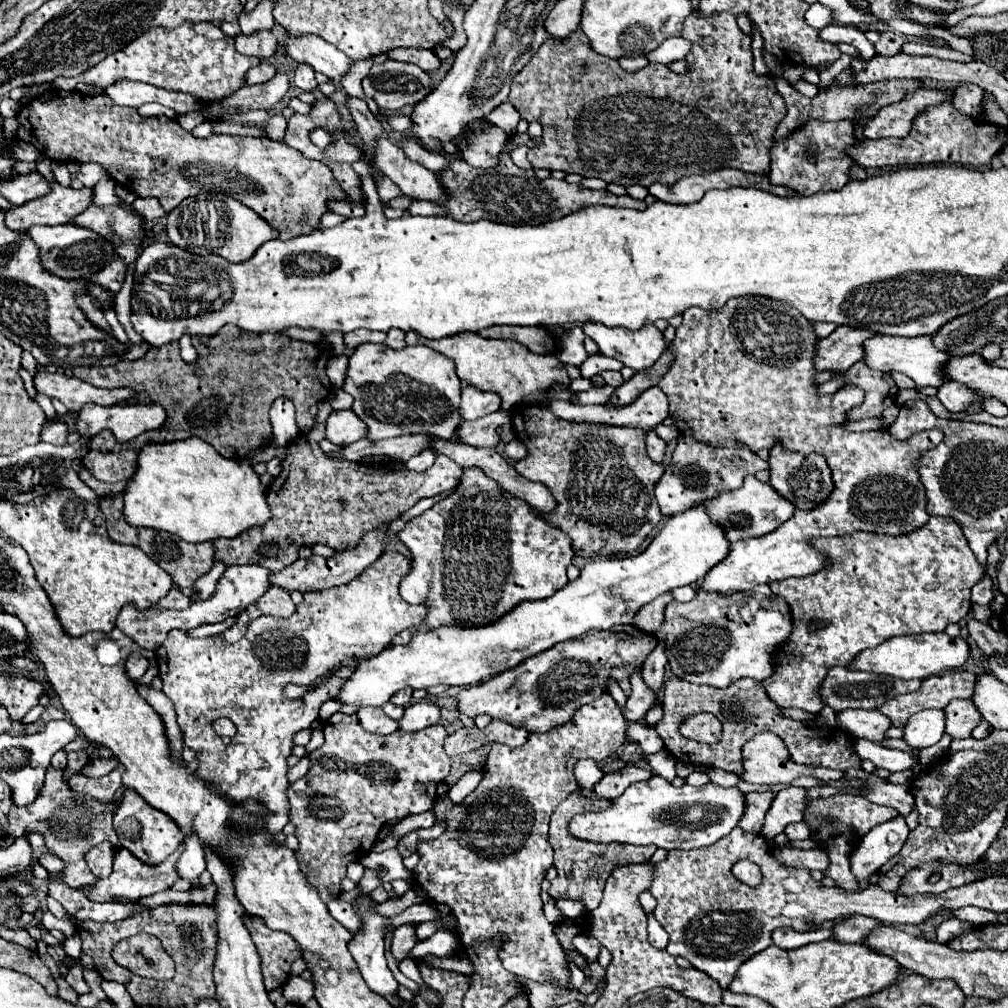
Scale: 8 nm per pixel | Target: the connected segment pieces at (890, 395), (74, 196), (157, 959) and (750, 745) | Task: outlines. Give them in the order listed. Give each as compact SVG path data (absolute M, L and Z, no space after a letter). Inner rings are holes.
M856 362L842 376L842 386L858 386L864 390L864 402L848 410L848 420L864 420L864 418L880 418L882 412L896 402L898 388L888 372L878 372L868 368L864 362Z
M38 156L38 172L50 182L50 192L38 200L30 200L22 206L14 206L10 210L4 210L6 212L6 226L10 226L10 230L28 230L32 226L58 226L58 224L66 224L72 216L84 212L88 206L90 206L90 196L92 196L92 190L90 188L82 188L82 190L72 190L72 188L66 188L66 186L60 186L56 180L54 180L54 174L50 170L50 160L48 158L42 158Z
M136 934L116 944L114 960L144 978L168 980L174 976L174 962L152 934Z
M764 732L758 734L754 738L750 738L750 742L744 744L744 774L742 780L750 782L750 784L758 784L758 786L772 786L772 784L790 784L794 778L800 776L812 776L818 780L840 780L842 772L838 770L830 770L830 768L814 768L814 766L802 766L802 764L794 764L788 754L786 748L780 740L774 740L774 734Z

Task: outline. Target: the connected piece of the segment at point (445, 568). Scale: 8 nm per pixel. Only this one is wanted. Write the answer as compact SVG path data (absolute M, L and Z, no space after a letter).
M464 470L456 492L412 518L404 530L398 532L398 538L412 552L412 572L400 582L400 596L410 604L428 606L426 624L430 630L440 626L488 626L520 602L548 598L566 586L566 568L574 556L570 538L564 532L542 522L524 500L508 494L484 476L482 470Z

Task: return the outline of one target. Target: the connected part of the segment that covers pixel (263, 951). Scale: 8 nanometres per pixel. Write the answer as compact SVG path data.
M246 918L246 928L250 930L251 938L262 958L266 990L282 986L290 976L292 962L300 958L298 944L288 934L270 930L260 918Z

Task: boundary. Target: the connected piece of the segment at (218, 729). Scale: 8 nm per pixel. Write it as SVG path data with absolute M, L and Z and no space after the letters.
M218 718L218 720L214 722L214 732L216 732L220 738L224 738L224 736L232 738L232 736L236 734L236 726L234 726L234 722L230 722L228 718Z

